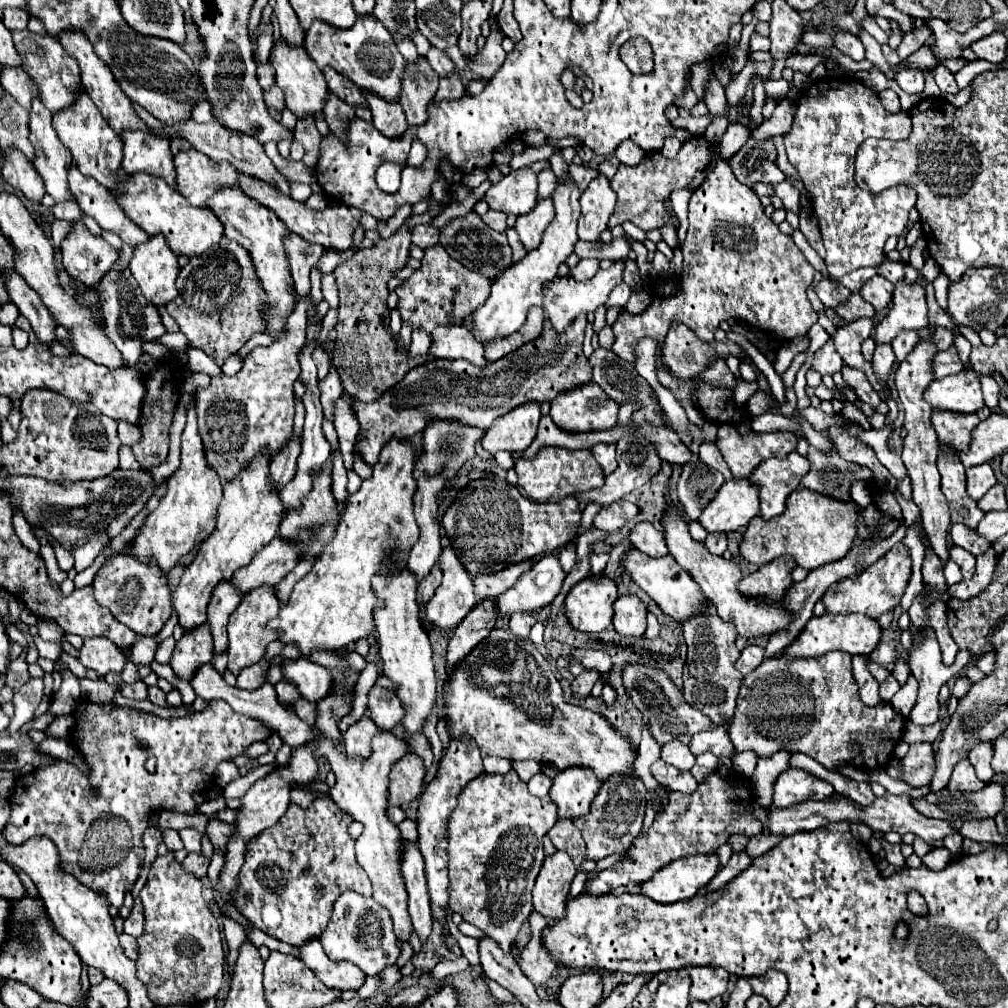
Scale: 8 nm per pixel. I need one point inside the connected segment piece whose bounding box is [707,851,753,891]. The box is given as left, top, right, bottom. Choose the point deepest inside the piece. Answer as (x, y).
(740, 861)

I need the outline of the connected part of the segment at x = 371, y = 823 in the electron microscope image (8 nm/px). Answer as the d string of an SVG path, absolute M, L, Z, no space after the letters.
M381 731L381 735L375 737L373 755L369 757L339 755L339 747L331 741L317 743L317 757L325 757L337 777L337 783L331 789L331 799L365 827L355 841L357 863L367 871L373 883L373 899L389 911L393 919L393 931L401 943L409 943L413 927L407 913L408 894L405 881L401 881L401 835L399 829L387 819L387 789L391 765L399 761L405 753L407 745L391 731Z

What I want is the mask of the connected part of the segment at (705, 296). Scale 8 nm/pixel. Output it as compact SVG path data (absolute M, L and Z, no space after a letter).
M723 159L715 163L691 195L683 257L679 293L673 297L655 297L641 315L623 311L611 327L615 333L613 353L617 357L633 363L633 349L643 337L655 337L661 345L673 321L689 325L703 341L713 339L723 319L743 319L783 341L807 335L811 325L817 323L817 313L807 299L807 287L813 281L815 269L807 263L793 239L783 235L763 213L755 191L741 185L733 177L731 165Z

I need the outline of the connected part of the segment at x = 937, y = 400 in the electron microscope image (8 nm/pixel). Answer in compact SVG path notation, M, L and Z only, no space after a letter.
M963 369L957 375L935 379L927 387L925 399L931 407L941 407L959 413L975 413L985 407L979 377L971 369Z

